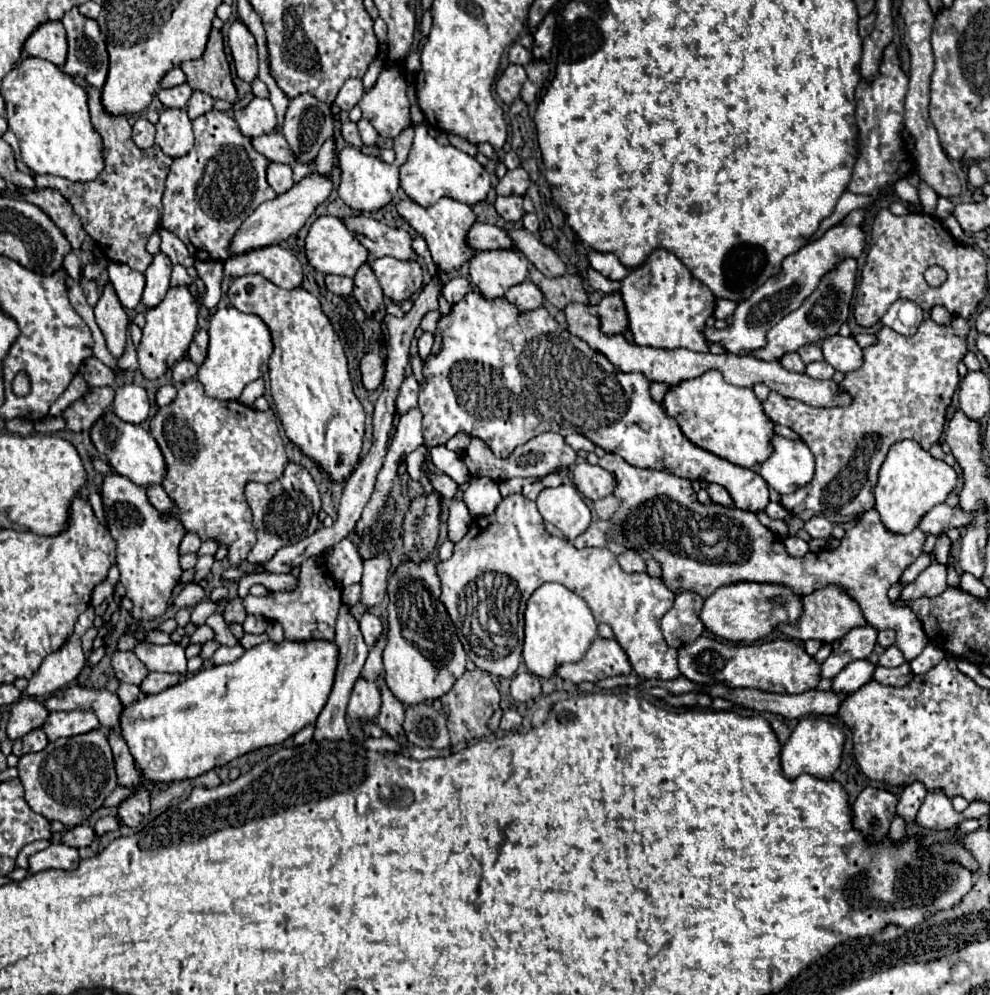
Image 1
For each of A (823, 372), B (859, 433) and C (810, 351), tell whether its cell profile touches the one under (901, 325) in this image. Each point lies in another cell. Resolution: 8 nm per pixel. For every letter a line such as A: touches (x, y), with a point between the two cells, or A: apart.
A: apart
B: touches (902, 333)
C: apart

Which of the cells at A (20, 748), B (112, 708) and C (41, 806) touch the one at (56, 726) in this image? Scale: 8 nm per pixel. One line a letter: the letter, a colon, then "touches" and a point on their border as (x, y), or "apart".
A: touches (45, 734)
B: touches (81, 710)
C: touches (75, 735)

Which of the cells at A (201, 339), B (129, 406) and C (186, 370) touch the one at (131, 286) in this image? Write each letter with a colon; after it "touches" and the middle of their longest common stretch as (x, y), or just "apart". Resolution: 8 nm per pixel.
A: apart
B: apart
C: apart

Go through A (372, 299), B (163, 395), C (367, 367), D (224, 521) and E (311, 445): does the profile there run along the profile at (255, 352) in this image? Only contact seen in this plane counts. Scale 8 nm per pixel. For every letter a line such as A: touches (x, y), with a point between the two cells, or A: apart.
A: apart
B: apart
C: apart
D: touches (212, 395)
E: touches (265, 325)

